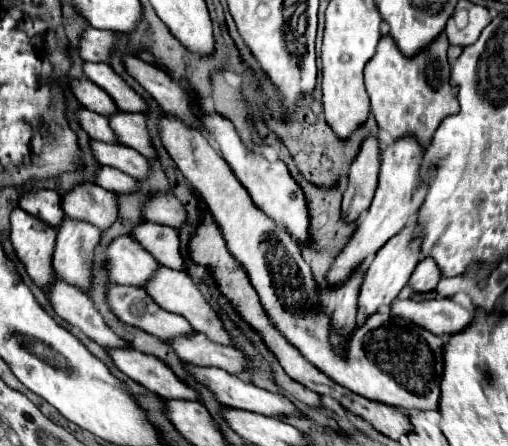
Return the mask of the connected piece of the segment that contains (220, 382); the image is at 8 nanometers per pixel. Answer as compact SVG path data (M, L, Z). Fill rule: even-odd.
M187 364L187 370L205 386L209 386L213 390L213 394L217 396L217 400L225 406L231 406L231 408L239 408L239 410L249 410L249 412L257 412L257 414L263 414L263 416L271 416L271 418L277 418L277 416L299 416L299 418L305 418L305 414L283 394L277 394L277 392L269 392L269 390L263 390L263 388L257 388L255 384L251 382L243 382L241 378L233 376L233 374L227 374L225 370L221 368L199 368L199 366L189 366Z

